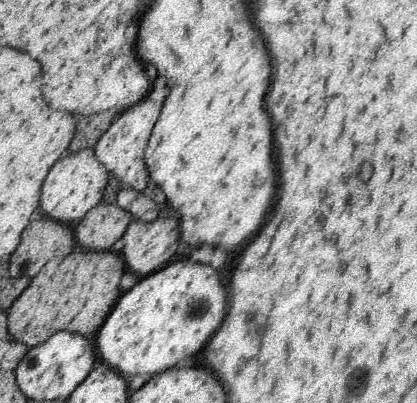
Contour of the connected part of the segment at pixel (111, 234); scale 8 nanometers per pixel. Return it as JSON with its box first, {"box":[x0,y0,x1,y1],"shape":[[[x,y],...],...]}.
{"box":[76,203,131,251],"shape":[[[99,203],[81,223],[76,224],[79,245],[85,250],[109,251],[130,227],[131,214],[117,203]]]}

